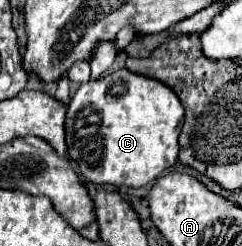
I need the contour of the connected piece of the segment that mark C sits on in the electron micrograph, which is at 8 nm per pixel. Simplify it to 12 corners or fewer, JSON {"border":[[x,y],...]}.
{"border":[[117,69],[65,119],[91,183],[147,185],[177,161],[183,105]]}

